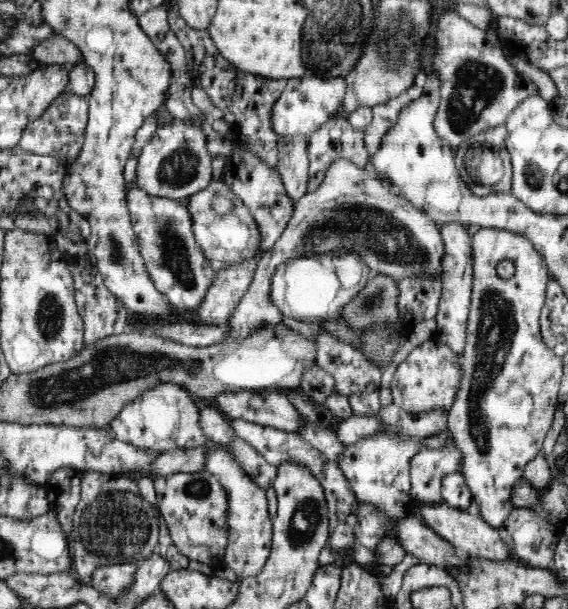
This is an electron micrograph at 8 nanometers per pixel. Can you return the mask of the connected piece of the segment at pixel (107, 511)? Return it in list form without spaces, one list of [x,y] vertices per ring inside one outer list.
[[[86,470],[81,479],[81,498],[78,501],[73,529],[69,539],[69,554],[78,574],[78,581],[89,587],[93,583],[93,574],[106,565],[138,563],[156,552],[159,538],[158,529],[151,523],[151,505],[141,497],[138,479],[127,476],[130,493],[111,491],[110,481],[118,481],[121,474],[103,474]]]

